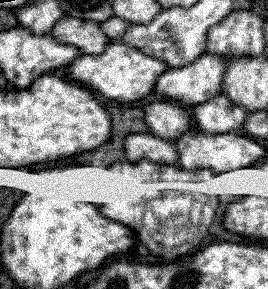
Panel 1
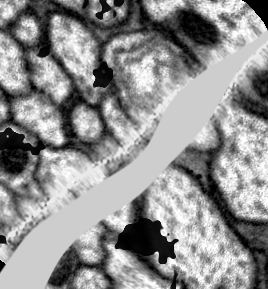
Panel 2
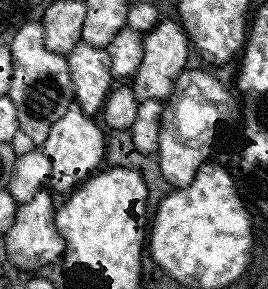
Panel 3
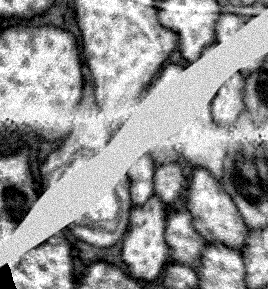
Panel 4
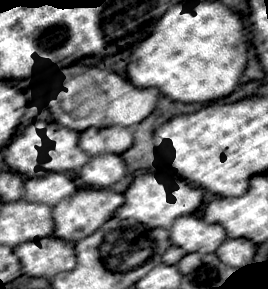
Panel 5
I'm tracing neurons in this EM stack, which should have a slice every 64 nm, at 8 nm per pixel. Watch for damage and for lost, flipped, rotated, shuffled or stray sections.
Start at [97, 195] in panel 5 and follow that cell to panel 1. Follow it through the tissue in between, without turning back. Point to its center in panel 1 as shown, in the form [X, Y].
[201, 81]

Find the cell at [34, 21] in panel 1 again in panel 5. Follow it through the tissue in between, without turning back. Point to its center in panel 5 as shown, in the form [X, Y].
[238, 251]

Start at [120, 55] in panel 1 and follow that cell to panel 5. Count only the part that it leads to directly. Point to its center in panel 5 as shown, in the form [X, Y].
[156, 198]

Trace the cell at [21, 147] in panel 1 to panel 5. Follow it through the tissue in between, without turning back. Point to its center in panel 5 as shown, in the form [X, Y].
[219, 147]

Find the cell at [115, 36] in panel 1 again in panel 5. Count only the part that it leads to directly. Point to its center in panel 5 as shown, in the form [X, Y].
[173, 255]

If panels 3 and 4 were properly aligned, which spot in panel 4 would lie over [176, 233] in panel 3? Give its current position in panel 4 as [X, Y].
[57, 69]

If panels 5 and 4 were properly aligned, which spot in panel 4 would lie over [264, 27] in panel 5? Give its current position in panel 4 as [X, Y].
[15, 6]

